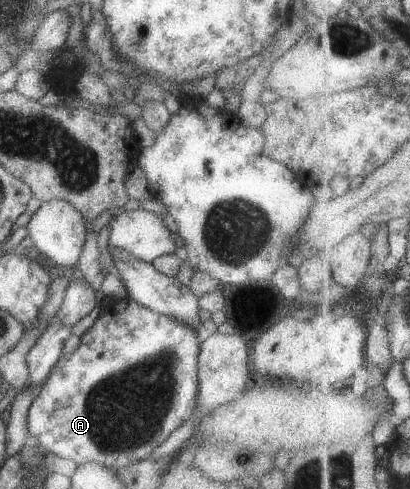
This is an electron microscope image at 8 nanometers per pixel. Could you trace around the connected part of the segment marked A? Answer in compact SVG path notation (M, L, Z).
M132 297L127 299L112 300L106 306L101 306L99 316L93 326L81 336L78 348L60 359L56 364L53 374L44 384L40 394L33 400L27 416L27 429L32 440L46 453L73 460L77 465L89 462L97 462L107 467L117 469L118 467L130 466L131 464L150 459L151 454L169 436L182 426L183 422L189 421L195 411L196 399L199 387L198 378L198 357L201 349L202 334L197 334L197 330L180 319L172 318L157 312L150 307L136 302Z

